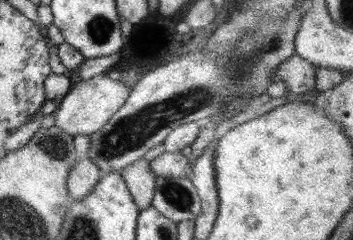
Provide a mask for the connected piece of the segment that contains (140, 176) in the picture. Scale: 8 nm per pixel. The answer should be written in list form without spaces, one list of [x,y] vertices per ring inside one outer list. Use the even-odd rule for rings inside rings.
[[[139,158],[119,172],[133,196],[136,206],[140,210],[150,207],[156,190],[156,176],[151,171],[149,162],[144,158]]]

